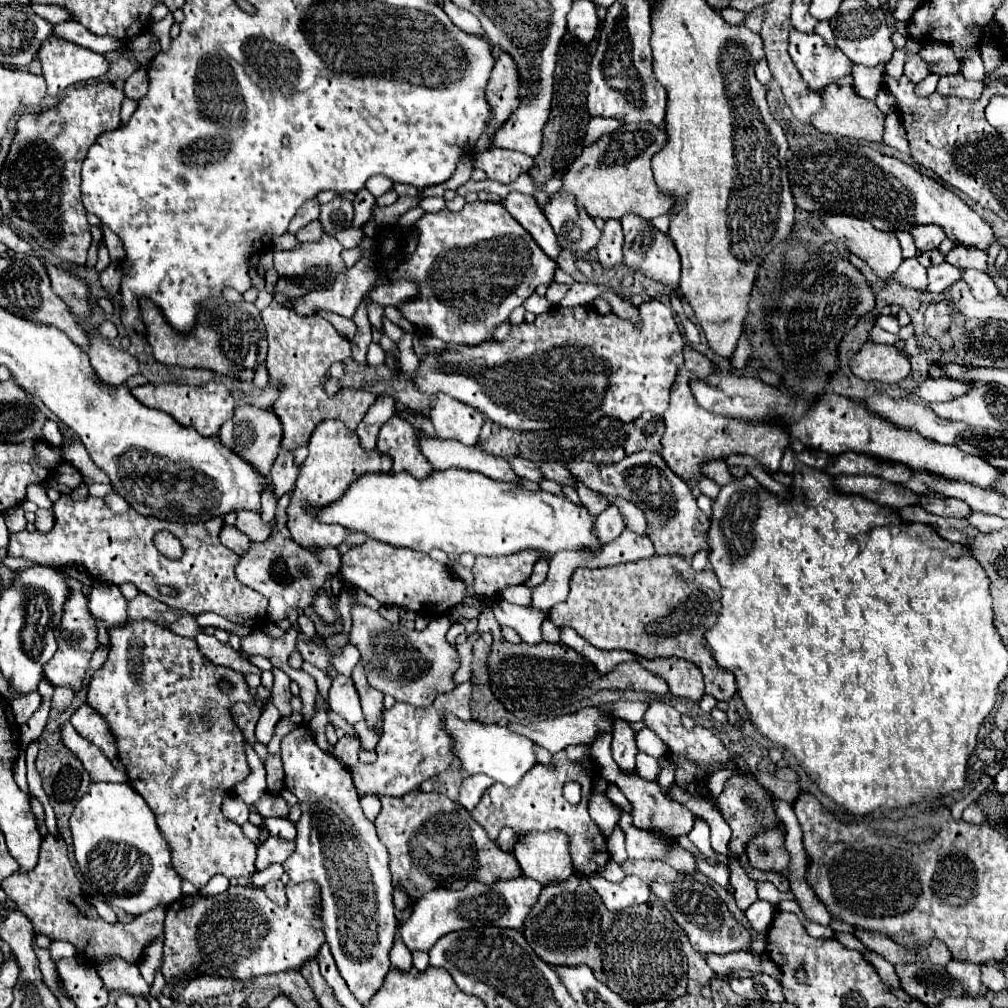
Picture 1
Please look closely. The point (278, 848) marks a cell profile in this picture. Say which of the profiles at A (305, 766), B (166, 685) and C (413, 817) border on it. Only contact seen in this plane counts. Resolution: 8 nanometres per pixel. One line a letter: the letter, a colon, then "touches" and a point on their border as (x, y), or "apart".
A: touches (291, 853)
B: touches (255, 859)
C: apart

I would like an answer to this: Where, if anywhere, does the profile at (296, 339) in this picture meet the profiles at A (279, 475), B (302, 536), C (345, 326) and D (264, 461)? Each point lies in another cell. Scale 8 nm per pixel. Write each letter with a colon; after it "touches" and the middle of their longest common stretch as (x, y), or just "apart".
A: touches (287, 451)
B: touches (328, 420)
C: touches (334, 327)
D: touches (280, 425)

